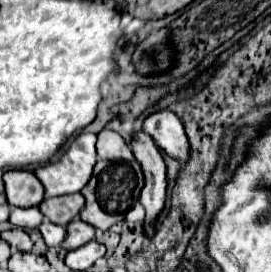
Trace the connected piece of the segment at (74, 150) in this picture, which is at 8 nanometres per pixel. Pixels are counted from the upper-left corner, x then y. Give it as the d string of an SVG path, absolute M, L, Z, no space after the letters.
M80 133L70 149L48 165L36 169L36 177L46 189L46 197L78 193L92 177L96 165L96 135Z

